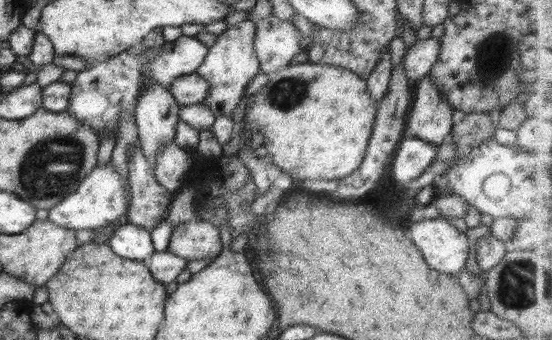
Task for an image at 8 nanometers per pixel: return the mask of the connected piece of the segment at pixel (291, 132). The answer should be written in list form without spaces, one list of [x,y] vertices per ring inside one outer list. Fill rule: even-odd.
[[[308,61],[296,65],[288,64],[268,77],[268,83],[252,97],[251,105],[248,111],[246,110],[240,133],[241,145],[251,139],[254,133],[262,135],[264,143],[268,145],[263,144],[258,153],[266,151],[266,155],[263,155],[265,159],[270,163],[274,161],[276,167],[280,167],[296,181],[342,179],[356,171],[366,153],[366,145],[377,113],[378,102],[374,102],[368,94],[366,80],[344,68]]]

